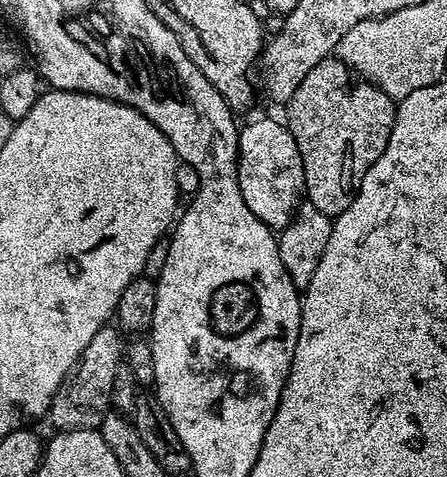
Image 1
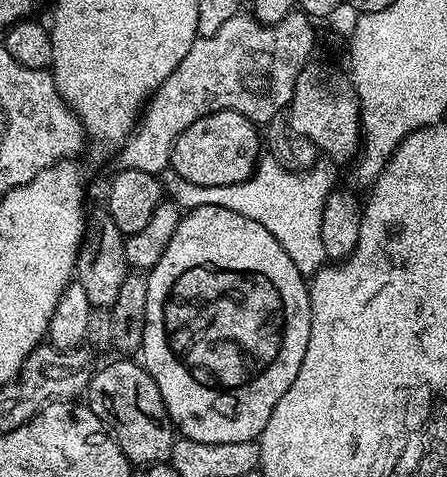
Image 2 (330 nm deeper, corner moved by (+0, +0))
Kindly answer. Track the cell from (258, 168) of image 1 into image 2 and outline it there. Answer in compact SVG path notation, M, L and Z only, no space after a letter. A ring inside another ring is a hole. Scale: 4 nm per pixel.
M218 110L198 118L178 134L172 143L170 168L194 186L230 186L250 178L261 159L261 129L234 110Z

